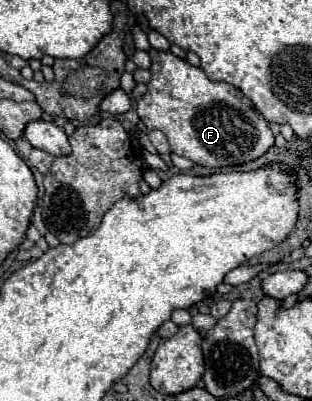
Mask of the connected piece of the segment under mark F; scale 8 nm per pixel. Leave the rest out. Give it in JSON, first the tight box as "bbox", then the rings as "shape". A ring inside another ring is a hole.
{"bbox":[137,48,273,168],"shape":[[[151,48],[149,56],[151,80],[147,94],[137,102],[137,114],[147,130],[161,130],[167,136],[171,152],[195,164],[219,168],[251,162],[273,146],[269,122],[239,88],[209,80],[203,68],[191,66],[169,50]]]}

